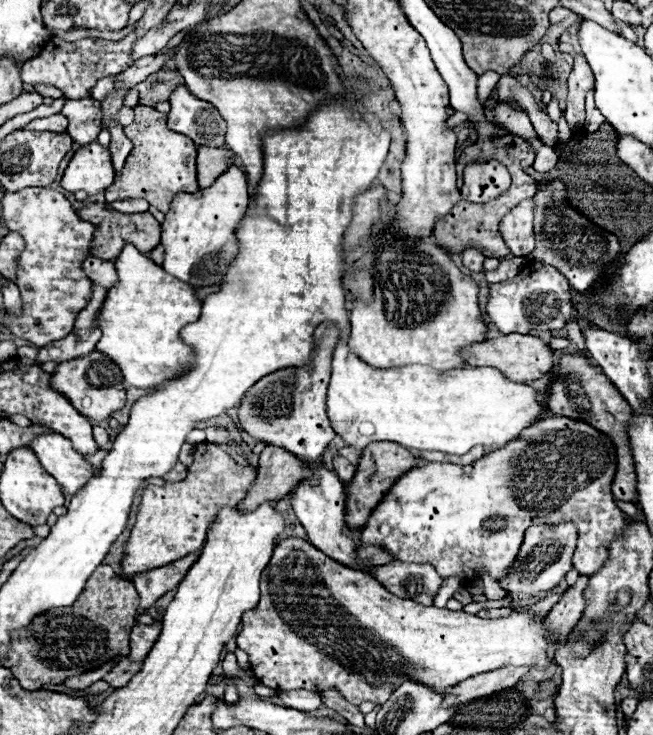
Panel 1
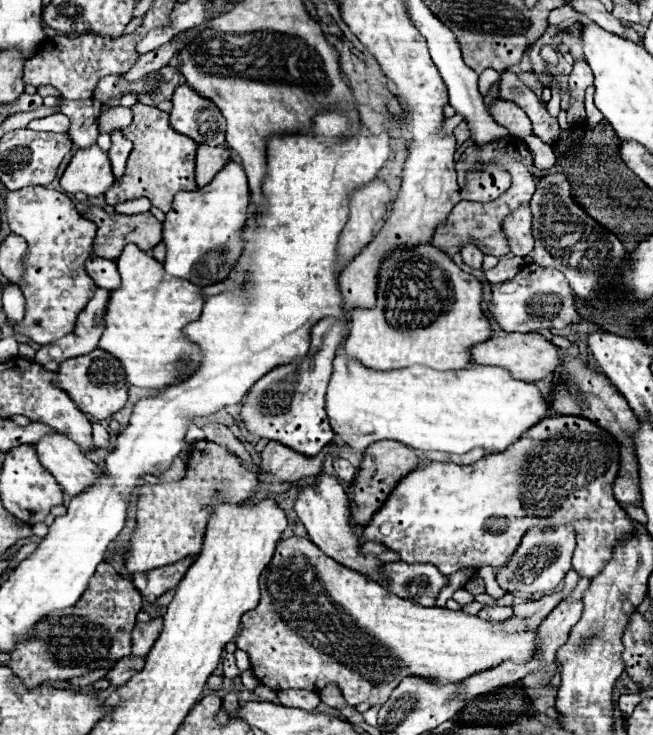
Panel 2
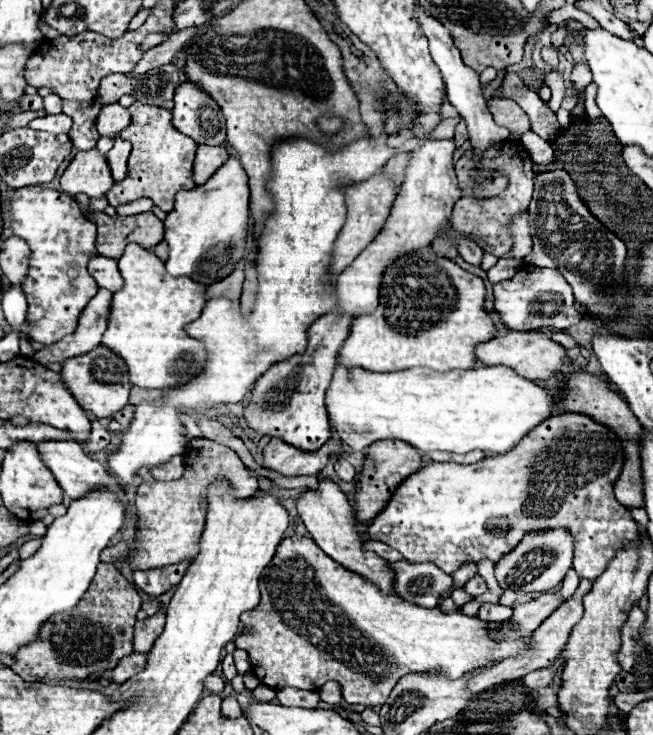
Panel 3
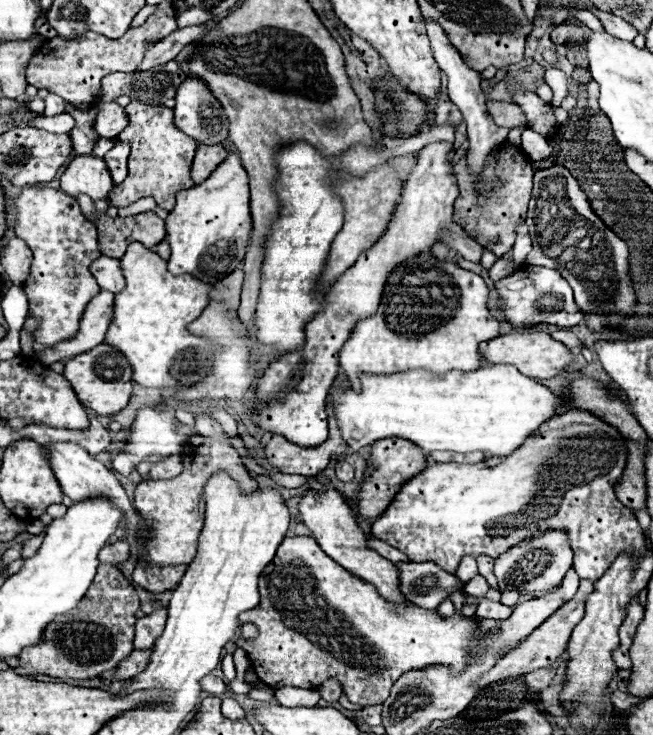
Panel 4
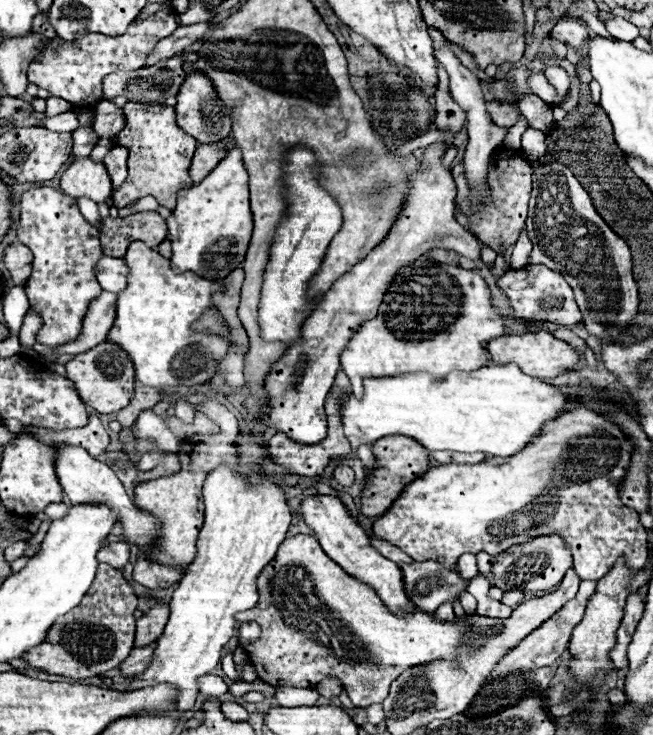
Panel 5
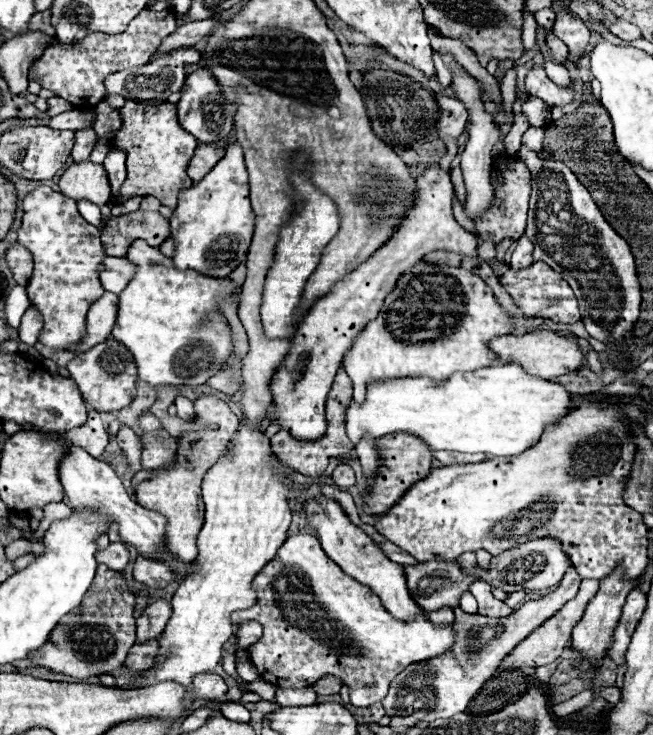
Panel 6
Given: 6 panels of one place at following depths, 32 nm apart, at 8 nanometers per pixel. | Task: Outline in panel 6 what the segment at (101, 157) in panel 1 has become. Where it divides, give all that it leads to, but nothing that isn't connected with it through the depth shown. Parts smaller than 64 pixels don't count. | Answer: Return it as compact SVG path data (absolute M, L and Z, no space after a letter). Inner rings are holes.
M84 160L72 164L60 178L60 192L74 200L90 200L98 206L110 202L110 182L102 164Z

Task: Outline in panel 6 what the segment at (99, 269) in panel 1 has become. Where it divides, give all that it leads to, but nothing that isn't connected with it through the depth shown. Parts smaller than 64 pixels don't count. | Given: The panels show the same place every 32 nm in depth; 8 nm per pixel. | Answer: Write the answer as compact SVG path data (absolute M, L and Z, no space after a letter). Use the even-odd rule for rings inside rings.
M106 256L102 260L102 272L100 272L100 282L104 290L120 294L126 284L130 282L134 274L134 266L126 258L110 258Z

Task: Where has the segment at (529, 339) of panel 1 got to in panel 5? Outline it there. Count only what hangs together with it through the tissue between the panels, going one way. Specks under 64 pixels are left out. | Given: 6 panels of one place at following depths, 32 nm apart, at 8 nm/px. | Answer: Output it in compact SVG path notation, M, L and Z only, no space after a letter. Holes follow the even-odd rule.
M526 332L526 334L506 334L500 338L494 338L484 344L484 350L488 352L490 360L496 364L518 364L518 368L534 378L556 378L564 374L566 370L572 370L578 362L578 354L572 346L568 346L562 340L556 340L550 332Z

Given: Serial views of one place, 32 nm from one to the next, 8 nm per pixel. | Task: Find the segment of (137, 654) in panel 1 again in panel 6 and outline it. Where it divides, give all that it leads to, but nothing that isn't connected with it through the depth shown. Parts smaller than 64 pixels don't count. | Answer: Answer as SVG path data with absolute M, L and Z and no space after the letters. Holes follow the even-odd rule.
M158 598L154 604L150 604L136 620L136 642L158 638L164 632L170 614L172 614L170 602L166 602L164 598Z

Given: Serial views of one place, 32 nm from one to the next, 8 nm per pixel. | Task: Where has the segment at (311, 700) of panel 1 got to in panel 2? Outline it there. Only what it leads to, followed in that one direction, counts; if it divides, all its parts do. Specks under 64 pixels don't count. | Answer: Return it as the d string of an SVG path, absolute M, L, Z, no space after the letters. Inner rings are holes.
M280 690L278 700L282 706L302 708L302 710L314 710L320 704L320 696L310 690Z

